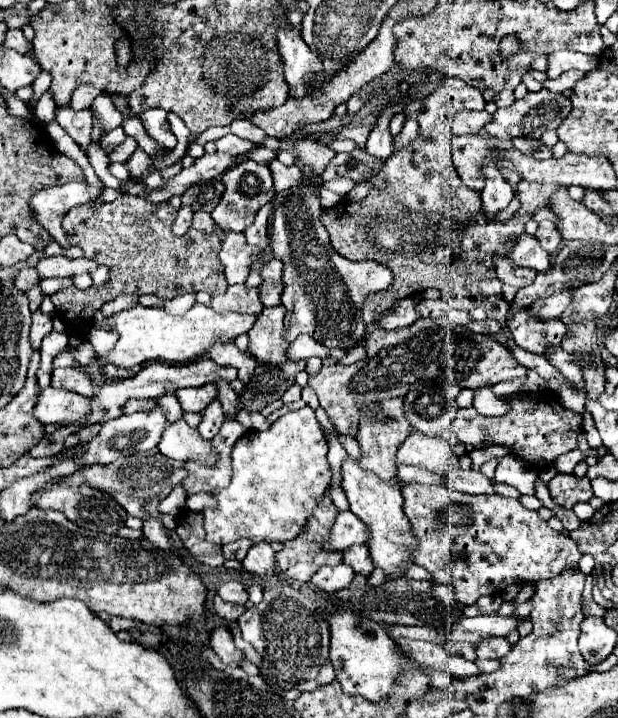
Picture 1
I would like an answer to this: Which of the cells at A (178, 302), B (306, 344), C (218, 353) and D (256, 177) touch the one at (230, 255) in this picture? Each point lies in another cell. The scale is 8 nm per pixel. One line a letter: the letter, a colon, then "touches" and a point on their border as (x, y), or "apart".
A: apart
B: apart
C: apart
D: touches (235, 231)

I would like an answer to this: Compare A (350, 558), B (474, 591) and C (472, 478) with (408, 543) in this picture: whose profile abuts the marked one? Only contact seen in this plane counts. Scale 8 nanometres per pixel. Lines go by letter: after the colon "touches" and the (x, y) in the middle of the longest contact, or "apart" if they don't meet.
A: touches (370, 555)
B: touches (410, 524)
C: apart

